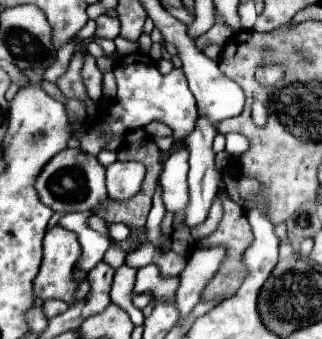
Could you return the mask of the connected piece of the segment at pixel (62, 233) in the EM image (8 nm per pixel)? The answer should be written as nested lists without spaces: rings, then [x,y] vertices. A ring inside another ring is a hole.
[[[62,226],[50,228],[44,238],[44,260],[34,280],[36,296],[42,300],[72,300],[76,290],[74,266],[80,254],[82,248],[74,232]]]

